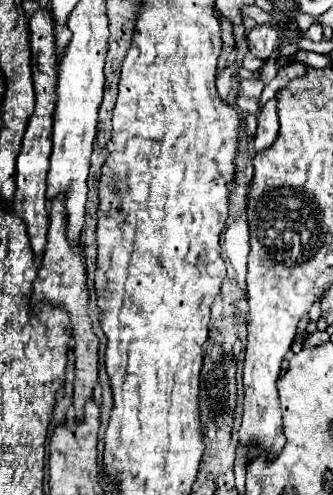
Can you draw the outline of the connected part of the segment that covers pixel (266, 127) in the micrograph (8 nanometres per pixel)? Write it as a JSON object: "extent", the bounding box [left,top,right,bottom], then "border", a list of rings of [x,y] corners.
{"extent":[253,98,278,151],"border":[[[273,98],[263,105],[263,109],[261,109],[261,113],[259,113],[257,133],[255,133],[255,139],[253,139],[255,151],[265,151],[265,149],[269,149],[269,147],[275,143],[278,131],[277,100]]]}

